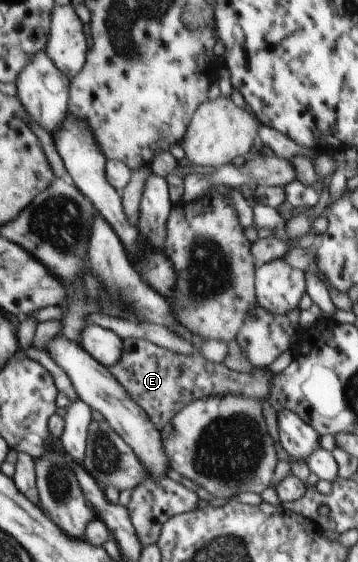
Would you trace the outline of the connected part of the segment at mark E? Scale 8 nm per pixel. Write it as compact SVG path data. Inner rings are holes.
M138 338L123 340L121 360L108 370L132 400L147 413L158 431L162 431L180 410L197 399L242 394L260 401L267 400L271 394L271 381L274 376L267 368L254 368L248 373L232 371L223 363L209 362L199 351L192 355L182 355Z

